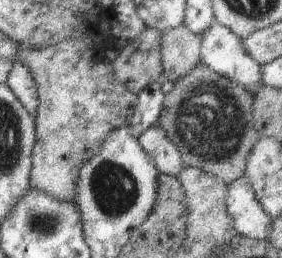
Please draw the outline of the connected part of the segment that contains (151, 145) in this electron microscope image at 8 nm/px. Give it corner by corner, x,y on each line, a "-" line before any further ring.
162,127
147,128
143,134
139,135
138,141
159,173
178,177
185,170
182,154
178,152
178,147
167,138

